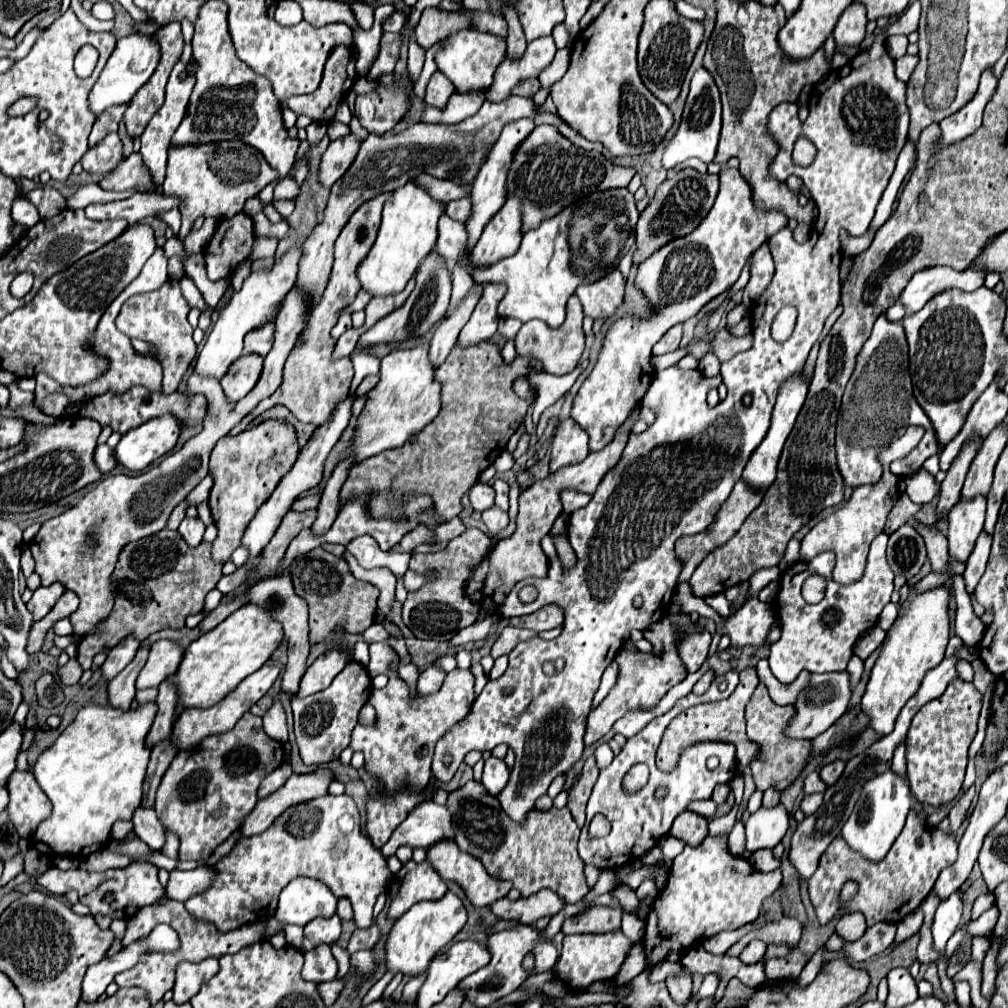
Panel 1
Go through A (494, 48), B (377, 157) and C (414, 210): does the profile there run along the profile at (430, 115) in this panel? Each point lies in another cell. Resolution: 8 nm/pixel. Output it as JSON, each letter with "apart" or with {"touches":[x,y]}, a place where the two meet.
{"A":{"touches":[469,91]},"B":{"touches":[455,121]},"C":"apart"}

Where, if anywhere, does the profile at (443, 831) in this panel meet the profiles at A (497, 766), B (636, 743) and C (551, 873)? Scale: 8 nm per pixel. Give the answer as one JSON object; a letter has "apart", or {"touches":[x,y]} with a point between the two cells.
{"A":"apart","B":"apart","C":{"touches":[450,820]}}

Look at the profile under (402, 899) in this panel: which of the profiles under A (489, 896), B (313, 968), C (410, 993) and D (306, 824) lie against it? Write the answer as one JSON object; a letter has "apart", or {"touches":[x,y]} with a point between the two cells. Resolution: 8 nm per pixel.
{"A":{"touches":[435,870]},"B":"apart","C":"apart","D":{"touches":[390,883]}}

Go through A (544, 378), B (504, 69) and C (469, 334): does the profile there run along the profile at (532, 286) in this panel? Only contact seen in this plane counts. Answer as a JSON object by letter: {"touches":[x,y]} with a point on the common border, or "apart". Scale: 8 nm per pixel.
{"A":"apart","B":"apart","C":{"touches":[503,295]}}

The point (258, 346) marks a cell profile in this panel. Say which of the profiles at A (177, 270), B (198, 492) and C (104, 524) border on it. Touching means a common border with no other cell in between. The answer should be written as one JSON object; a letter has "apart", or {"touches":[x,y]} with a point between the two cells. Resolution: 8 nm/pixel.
{"A":"apart","B":"apart","C":{"touches":[273,338]}}

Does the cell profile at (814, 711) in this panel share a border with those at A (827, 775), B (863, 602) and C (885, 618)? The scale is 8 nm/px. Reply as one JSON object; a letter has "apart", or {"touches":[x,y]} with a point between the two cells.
{"A":"apart","B":{"touches":[829,671]},"C":"apart"}

